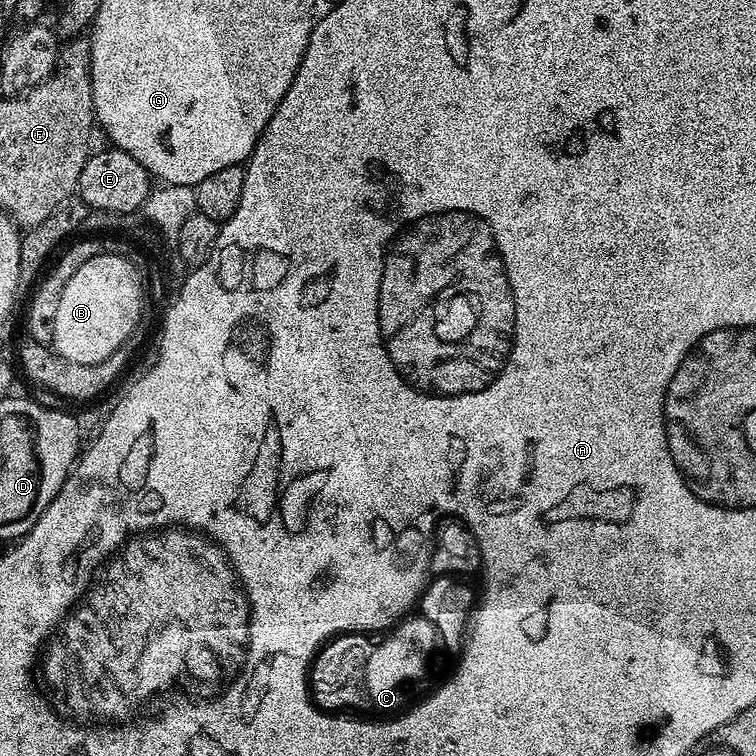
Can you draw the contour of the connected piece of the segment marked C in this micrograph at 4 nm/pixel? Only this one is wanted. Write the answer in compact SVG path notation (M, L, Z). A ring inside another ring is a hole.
M436 512L432 528L428 528L428 544L424 544L424 576L420 576L420 588L408 600L402 617L404 636L383 640L383 635L369 634L368 628L335 628L328 636L320 636L308 664L304 664L304 700L308 700L308 708L324 720L348 720L348 724L368 724L368 728L392 728L392 724L408 720L412 712L420 712L428 700L436 700L460 676L464 656L468 656L468 640L472 640L472 620L484 608L484 596L488 596L488 560L484 560L484 544L480 544L476 528L460 512ZM438 548L440 564L434 563ZM420 612L436 612L436 628Z

